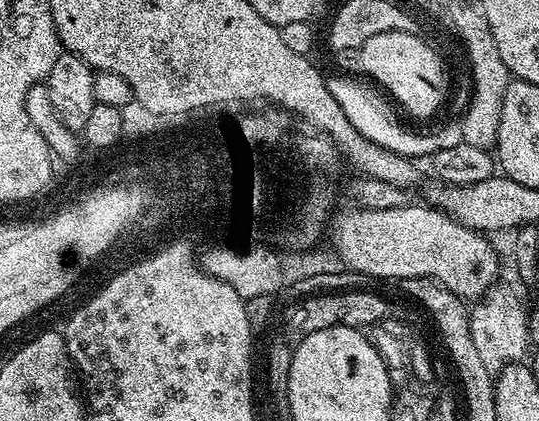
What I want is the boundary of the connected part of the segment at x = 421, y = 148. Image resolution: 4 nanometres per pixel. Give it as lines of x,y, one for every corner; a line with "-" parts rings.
344,74
331,75
327,79
330,93
335,97
336,102
340,104
344,110
344,114
351,121
352,126
366,139
372,140
374,143
380,143
398,155
409,156
411,159
417,159
426,153
436,152
440,149
455,148
462,142
462,123
454,120
447,126
442,126
439,130
434,130
431,134
417,134
414,130
409,130
406,126
401,126
395,117
396,114
392,110
393,105
388,103
381,106
380,102
383,95
367,83
356,81
355,77

